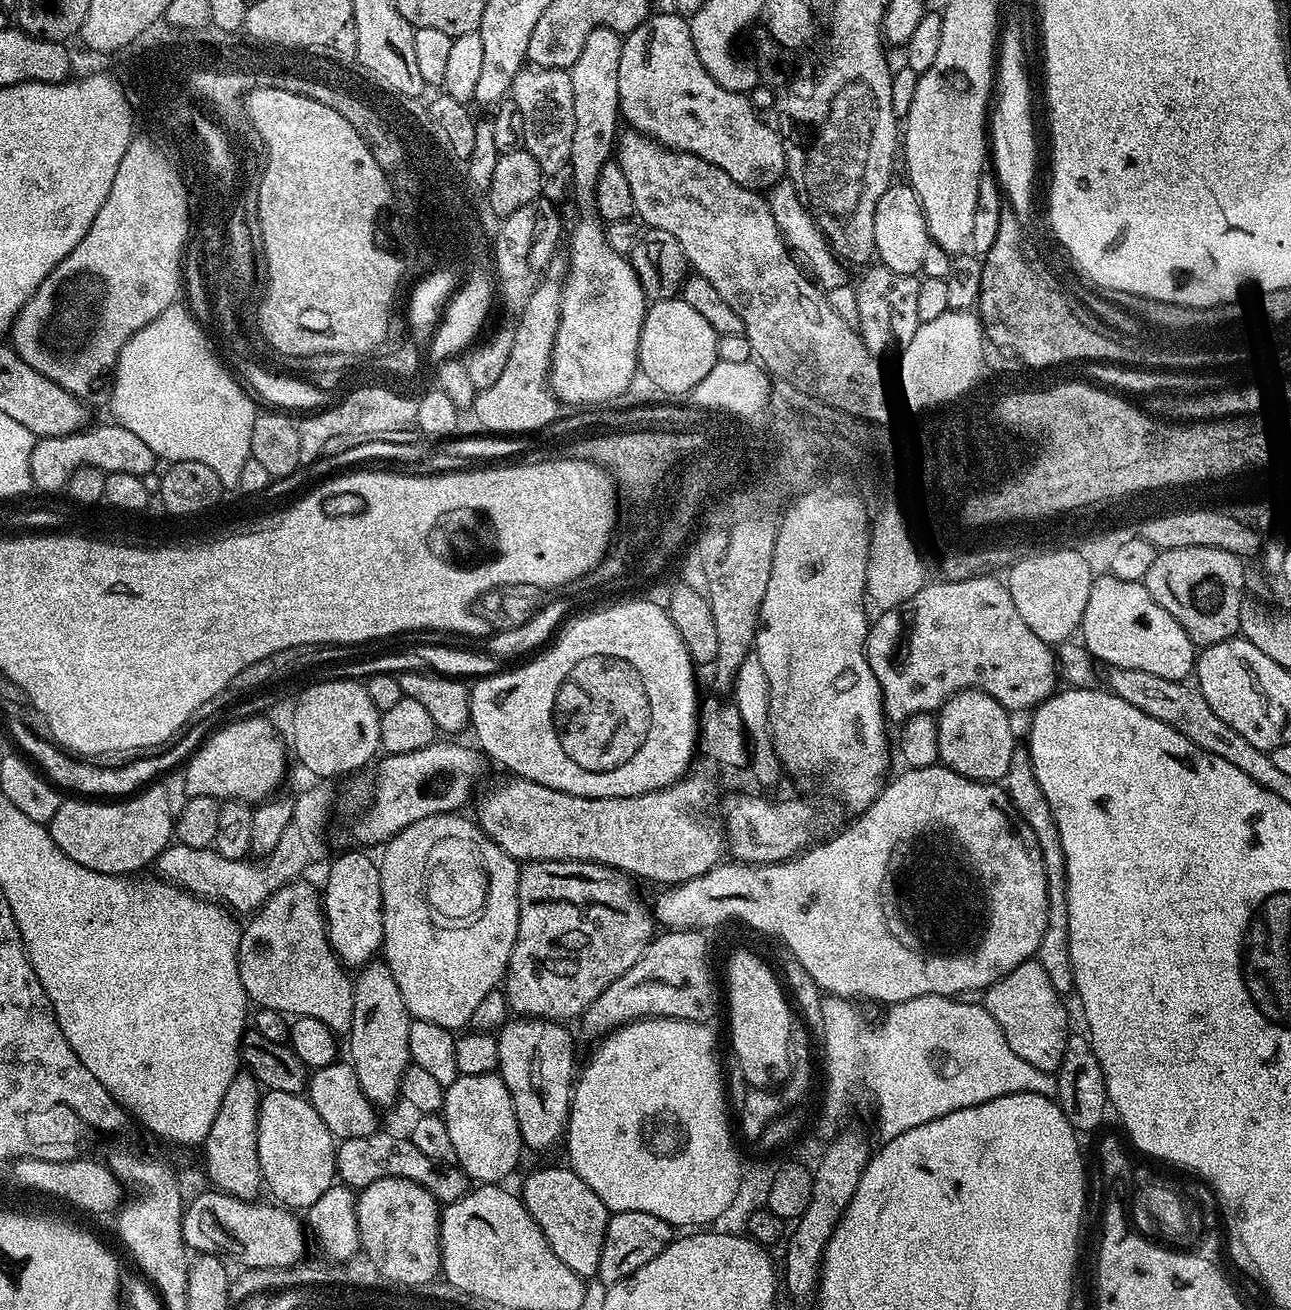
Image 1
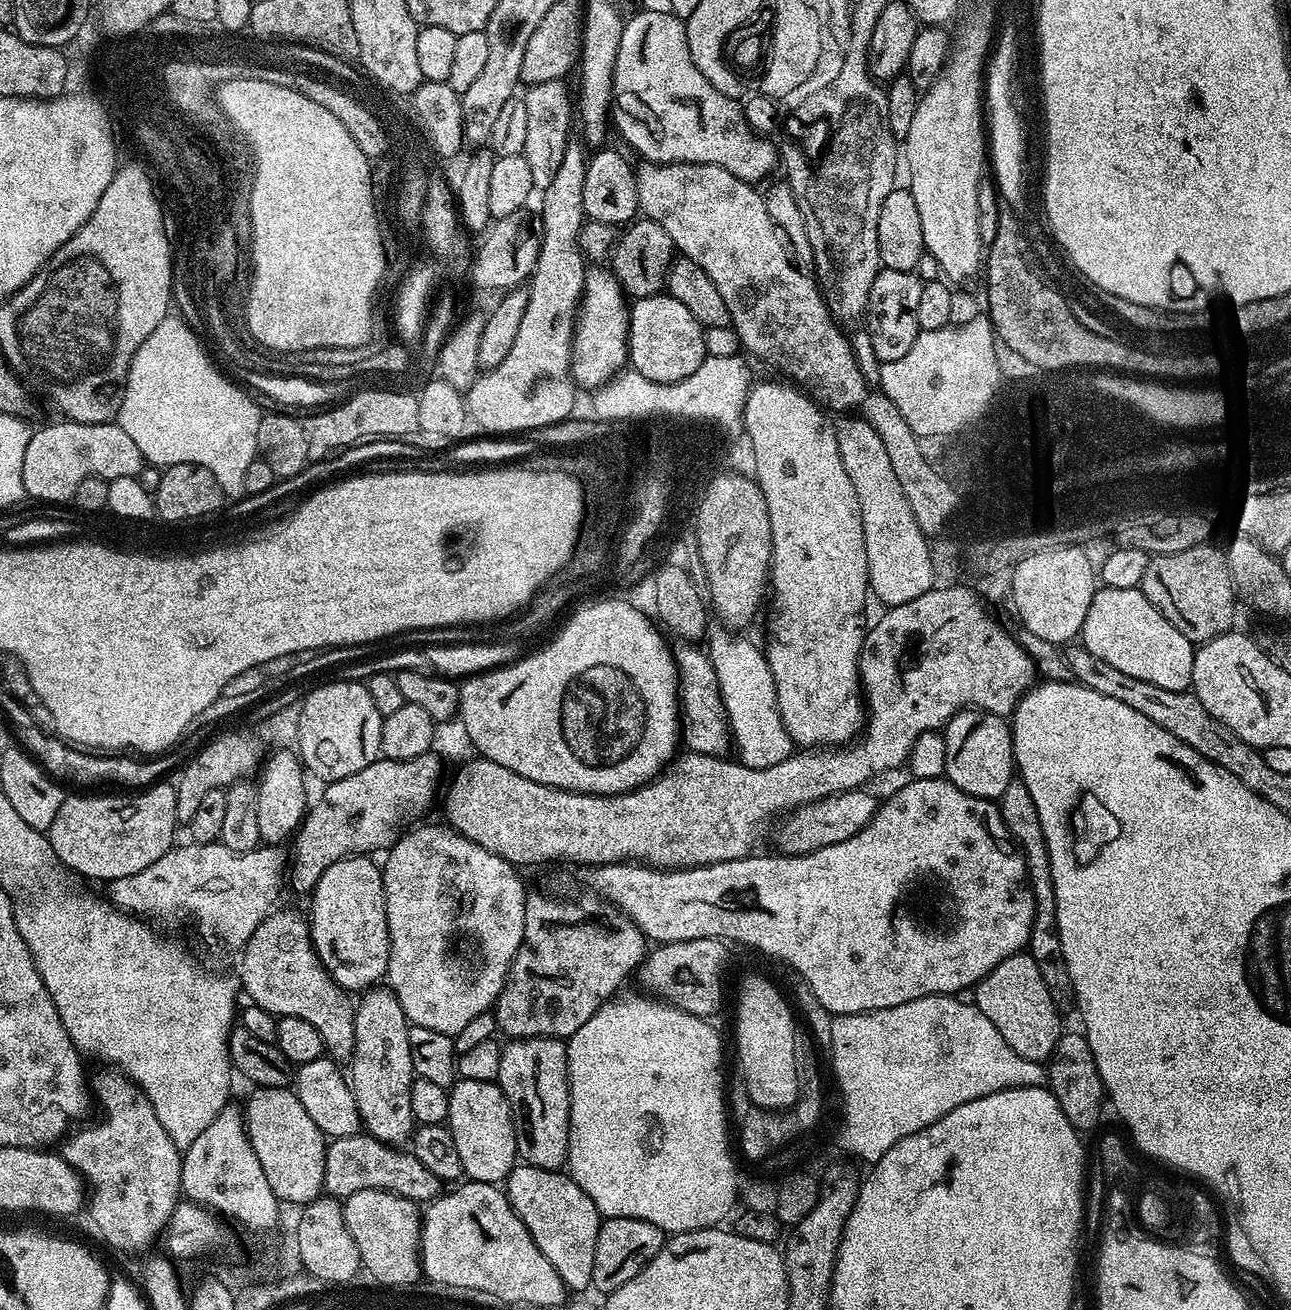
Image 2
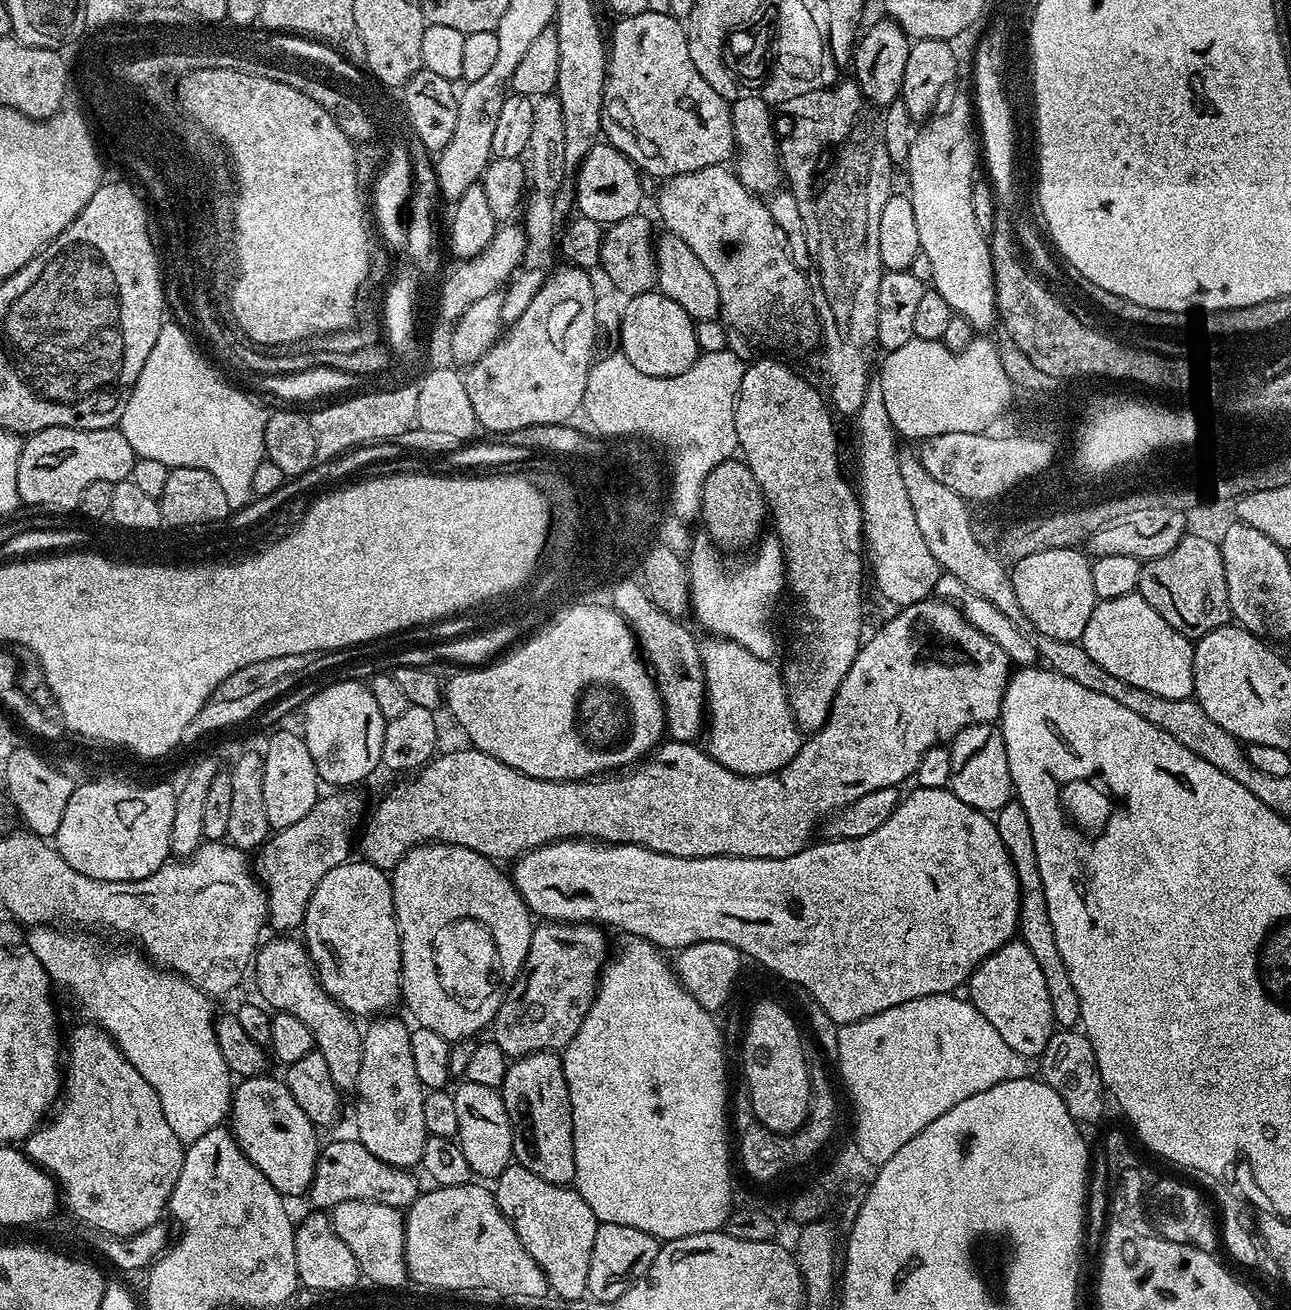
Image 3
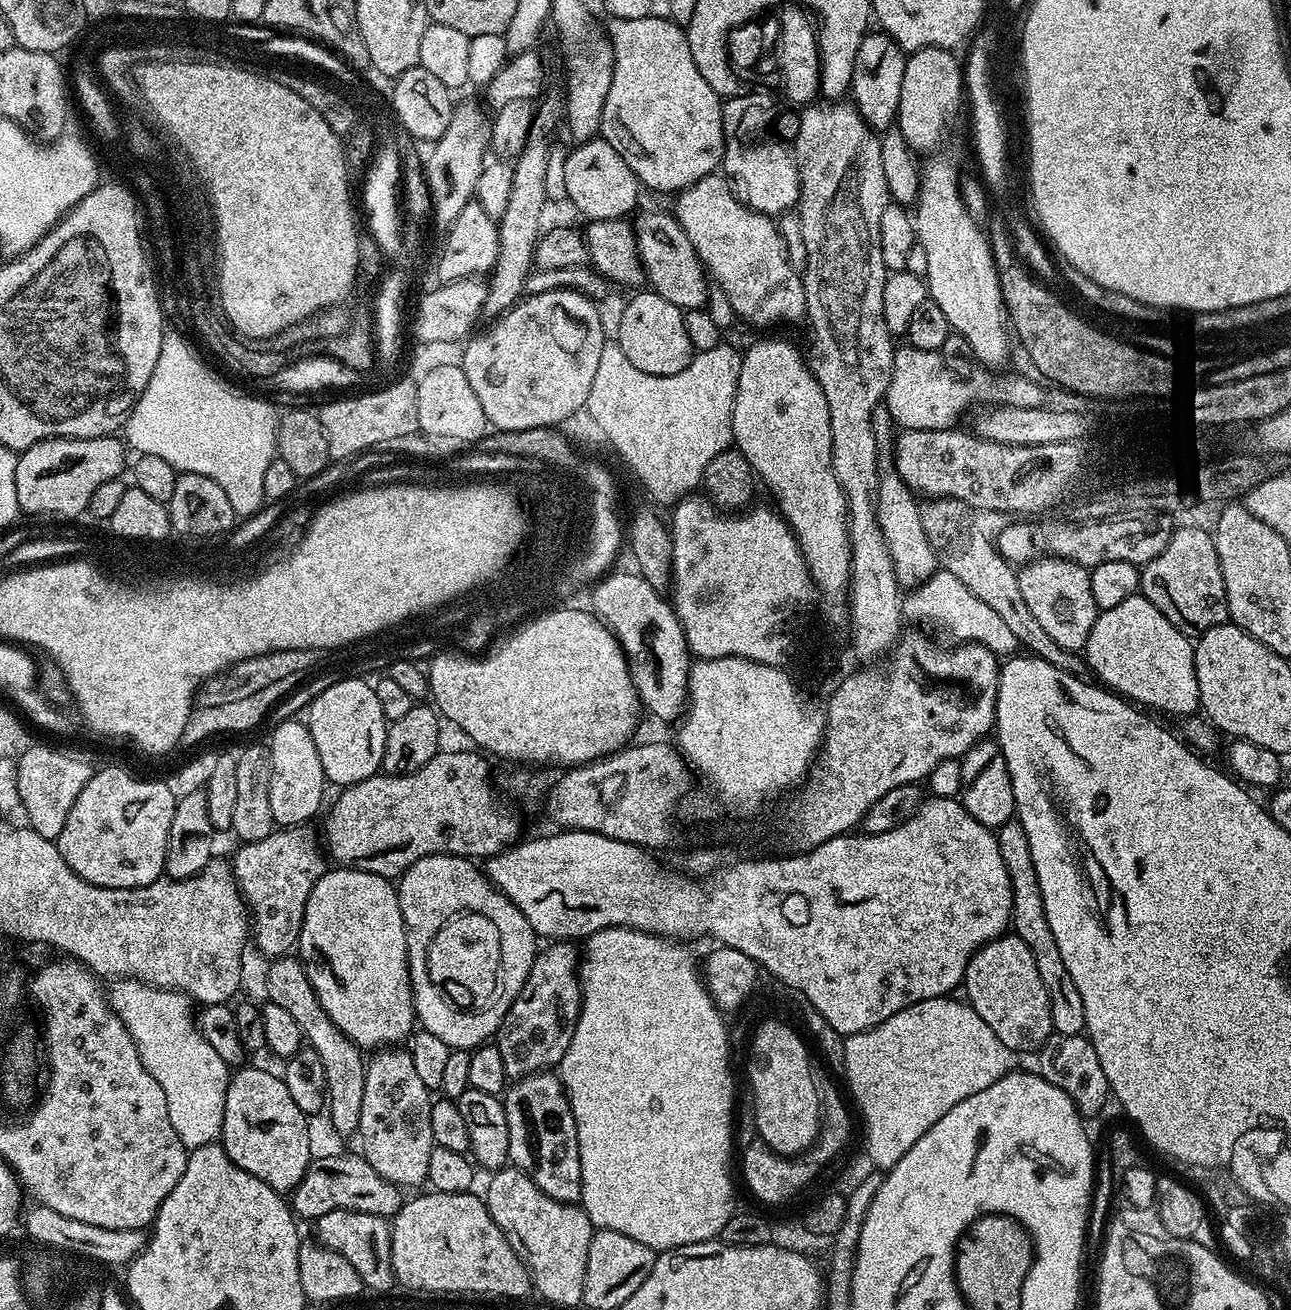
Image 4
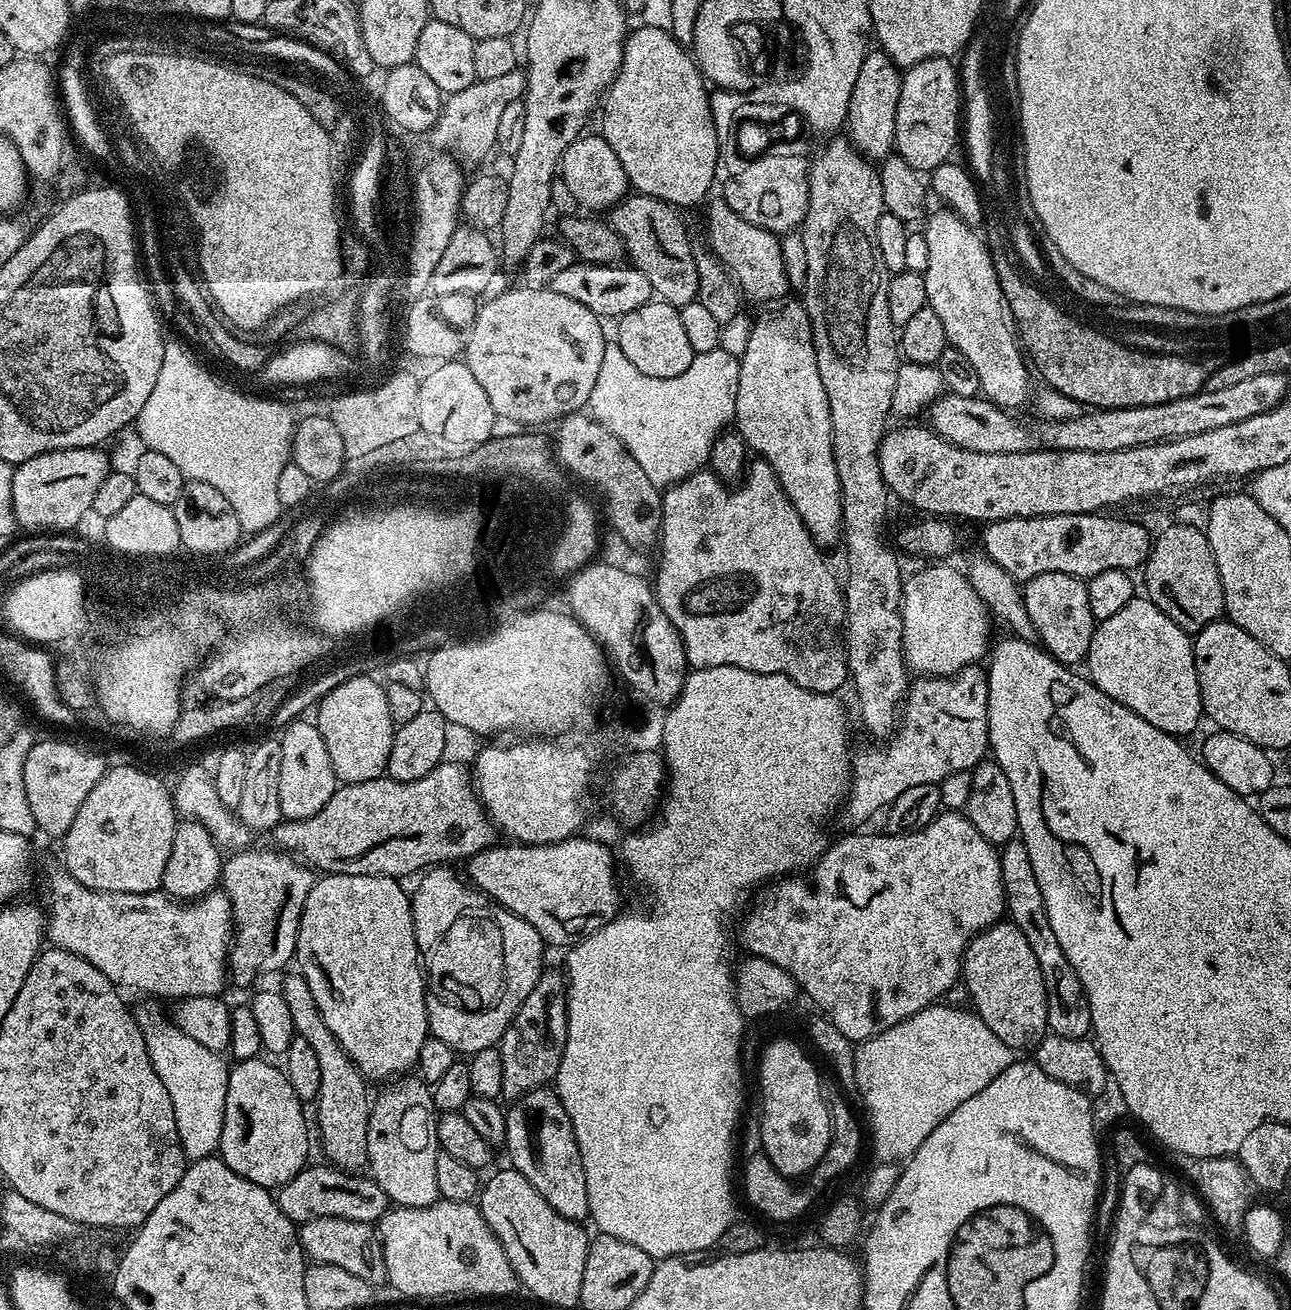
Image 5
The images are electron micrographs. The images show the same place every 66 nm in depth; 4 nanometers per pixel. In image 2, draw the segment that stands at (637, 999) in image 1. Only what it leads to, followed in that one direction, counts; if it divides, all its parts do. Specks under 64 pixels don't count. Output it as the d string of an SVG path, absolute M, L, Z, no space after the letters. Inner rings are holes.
M694 938L686 942L670 942L652 949L645 955L644 963L638 969L641 989L647 990L653 997L672 1004L675 1008L686 1010L695 1016L712 1018L724 1000L724 959L728 952L725 941L711 940L710 938Z

